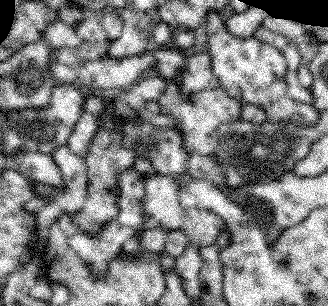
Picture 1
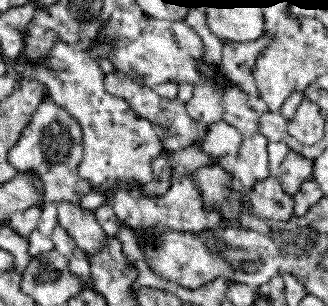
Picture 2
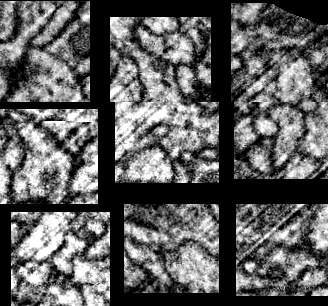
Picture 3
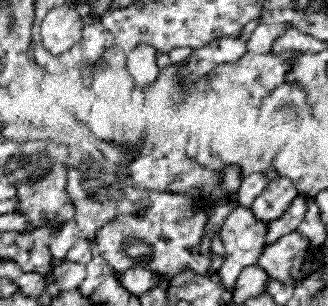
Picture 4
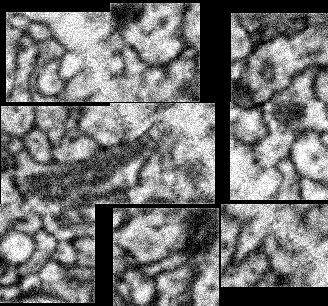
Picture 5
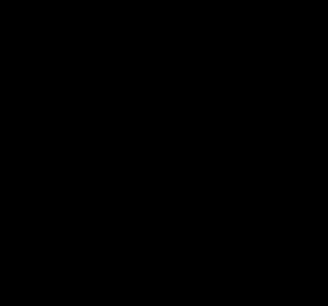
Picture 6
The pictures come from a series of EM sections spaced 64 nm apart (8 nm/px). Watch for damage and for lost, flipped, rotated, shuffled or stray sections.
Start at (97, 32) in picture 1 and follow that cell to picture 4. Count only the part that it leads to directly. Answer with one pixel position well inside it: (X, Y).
(137, 282)

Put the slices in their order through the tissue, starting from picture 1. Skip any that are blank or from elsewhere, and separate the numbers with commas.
1, 3, 5, 2, 4

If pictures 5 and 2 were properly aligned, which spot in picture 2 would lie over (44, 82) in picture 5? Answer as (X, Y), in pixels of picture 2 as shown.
(313, 130)

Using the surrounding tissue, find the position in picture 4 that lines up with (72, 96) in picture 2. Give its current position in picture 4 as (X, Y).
(271, 70)

